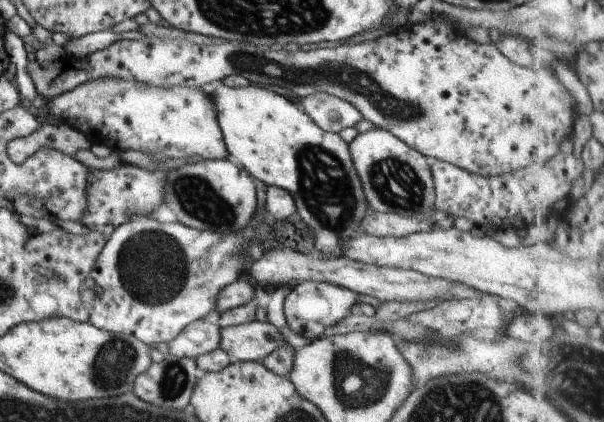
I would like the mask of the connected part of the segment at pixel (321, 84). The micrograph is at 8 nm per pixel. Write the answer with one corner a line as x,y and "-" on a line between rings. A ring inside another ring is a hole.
436,22
409,23
359,44
294,52
280,47
253,49
232,43
198,45
185,39
133,34
84,57
65,55
46,66
40,66
35,60
28,61
25,68
35,92
45,100
81,84
107,78
144,83
151,87
196,89
214,80
240,75
254,84
286,88
300,99
317,92
328,93
345,100
374,127
391,132
406,146
429,159
449,162
482,176
501,175
532,163
548,162
561,151
562,140
570,138
576,118
574,98
552,68
546,68
546,65
520,66
506,58
492,43
474,43
464,34

